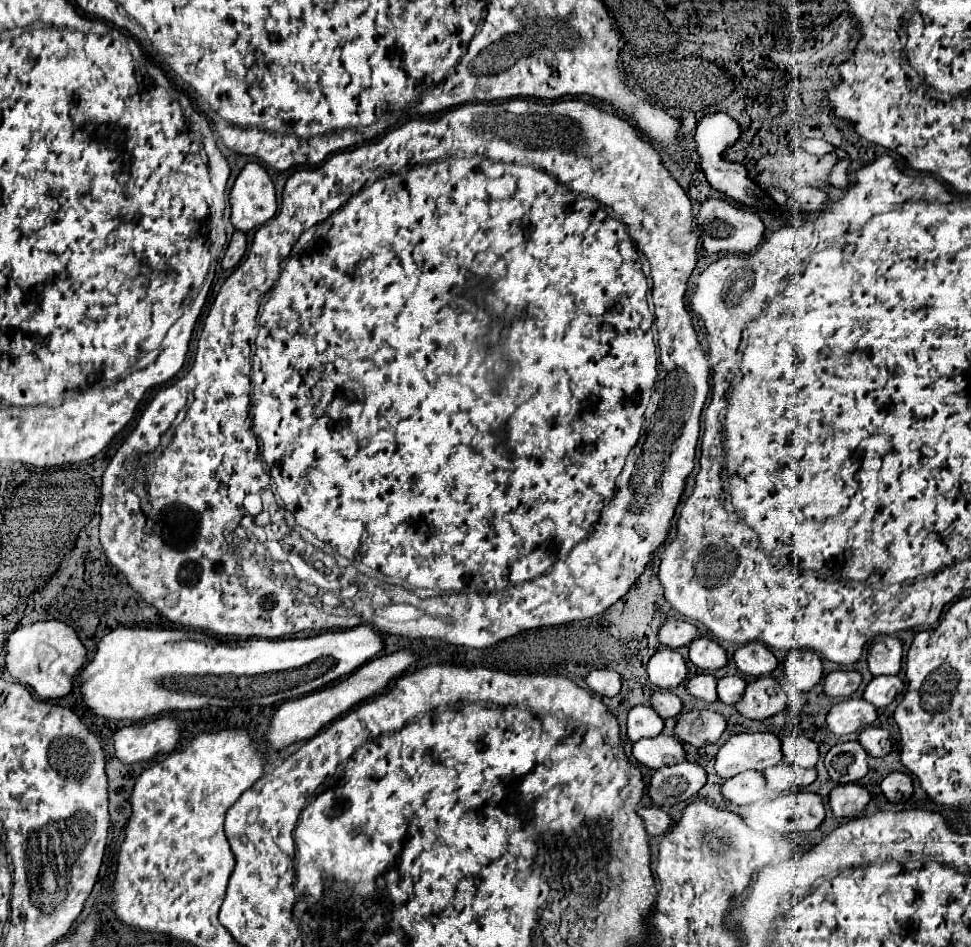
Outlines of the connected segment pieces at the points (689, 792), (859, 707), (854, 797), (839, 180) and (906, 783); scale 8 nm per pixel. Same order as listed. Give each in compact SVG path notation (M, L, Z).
M681 762L659 768L649 784L649 796L659 806L673 806L693 798L707 782L707 774L699 764Z
M849 698L835 704L827 714L827 726L835 736L845 736L871 726L877 720L877 710L863 698Z
M841 784L831 790L829 808L837 818L855 818L865 810L869 800L871 800L871 794L863 786Z
M845 154L845 158L839 158L837 166L833 168L828 182L835 188L846 189L847 186L851 184L851 180L849 180L849 164L851 164L851 160L849 160L849 156Z
M891 772L891 774L881 782L881 790L883 790L883 794L885 794L891 802L907 800L907 798L913 794L911 776L905 774L905 772Z

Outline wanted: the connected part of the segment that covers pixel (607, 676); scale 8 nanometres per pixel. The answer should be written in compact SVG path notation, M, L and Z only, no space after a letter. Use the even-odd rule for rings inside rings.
M593 670L587 678L587 684L593 692L597 692L599 696L617 696L621 690L621 676L613 670Z

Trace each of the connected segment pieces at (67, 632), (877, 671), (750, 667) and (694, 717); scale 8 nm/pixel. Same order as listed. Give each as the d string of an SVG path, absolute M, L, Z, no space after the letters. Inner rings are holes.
M59 620L35 622L17 628L7 638L7 670L21 684L29 684L41 700L63 698L73 688L73 678L87 664L87 650L77 632Z
M877 636L869 648L869 670L873 676L899 674L903 660L901 642L895 636Z
M749 642L745 646L741 646L735 656L733 656L737 668L743 672L743 674L749 674L749 676L763 676L763 674L769 674L775 670L777 666L777 658L773 656L773 652L763 646L761 642Z
M693 710L677 718L675 736L693 746L707 746L725 732L725 718L713 710Z

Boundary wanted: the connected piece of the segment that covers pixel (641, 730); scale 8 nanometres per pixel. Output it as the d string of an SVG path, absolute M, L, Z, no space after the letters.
M635 706L629 710L627 718L627 736L631 742L641 738L655 738L663 730L661 716L651 706Z

